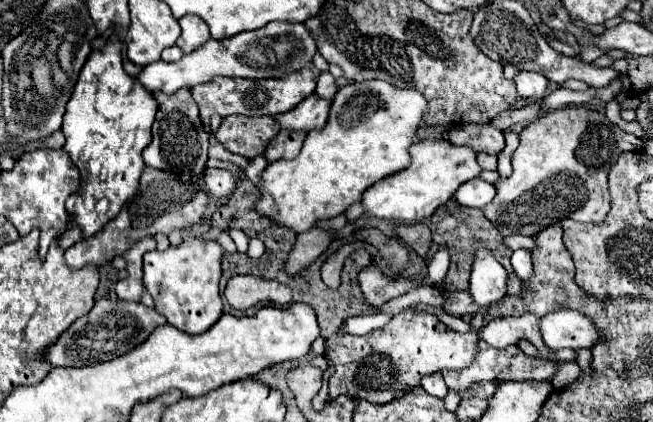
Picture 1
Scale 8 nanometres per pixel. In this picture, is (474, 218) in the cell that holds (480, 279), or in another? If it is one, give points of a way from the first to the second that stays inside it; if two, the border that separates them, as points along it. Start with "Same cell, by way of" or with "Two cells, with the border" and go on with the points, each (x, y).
Two cells, with the border (468, 289), (474, 262), (474, 247), (476, 247), (477, 242), (480, 242), (482, 245), (485, 245), (489, 253), (507, 271), (507, 295)

